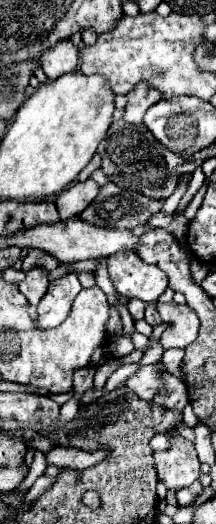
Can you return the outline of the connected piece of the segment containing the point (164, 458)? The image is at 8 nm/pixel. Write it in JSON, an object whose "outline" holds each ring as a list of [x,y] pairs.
{"outline":[[[174,438],[172,446],[168,450],[154,452],[154,464],[156,464],[158,480],[164,482],[168,490],[188,488],[200,476],[200,460],[196,456],[196,448],[194,448],[194,444],[190,440],[184,440],[184,438]]]}

